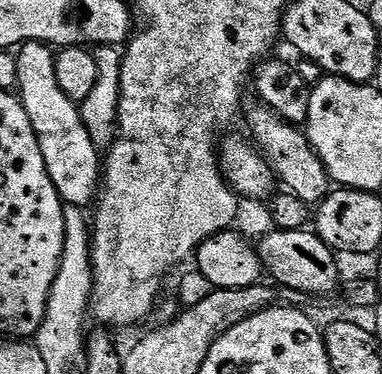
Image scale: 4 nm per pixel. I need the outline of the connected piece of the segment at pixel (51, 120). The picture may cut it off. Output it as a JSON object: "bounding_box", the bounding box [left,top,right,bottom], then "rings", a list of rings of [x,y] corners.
{"bounding_box":[17,43,101,208],"rings":[[[22,43],[17,55],[17,83],[21,86],[19,98],[27,109],[32,127],[36,131],[37,140],[43,151],[44,163],[47,165],[48,175],[60,194],[62,202],[68,205],[88,208],[94,204],[101,184],[101,153],[91,141],[91,135],[83,123],[80,106],[69,98],[60,88],[56,77],[57,55],[54,48],[48,43]]]}

